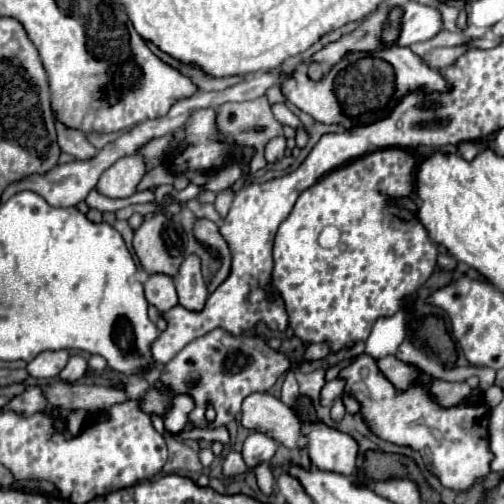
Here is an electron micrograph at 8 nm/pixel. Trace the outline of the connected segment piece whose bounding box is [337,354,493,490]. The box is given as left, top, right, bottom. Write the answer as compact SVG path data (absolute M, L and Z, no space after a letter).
M367 354L357 356L339 372L337 378L345 380L345 394L353 396L361 404L361 416L369 430L381 440L409 446L423 454L433 476L437 476L445 488L471 490L489 476L493 460L493 452L489 450L491 408L483 396L457 406L437 406L437 402L425 394L425 378L431 378L429 374L421 372L417 386L397 390L397 386L379 370L377 360Z

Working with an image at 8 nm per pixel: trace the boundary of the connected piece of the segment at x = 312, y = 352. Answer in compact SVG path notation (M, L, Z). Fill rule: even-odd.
M319 342L319 344L309 344L307 346L307 352L305 352L305 358L307 360L319 360L323 356L327 356L331 352L329 344L327 342Z

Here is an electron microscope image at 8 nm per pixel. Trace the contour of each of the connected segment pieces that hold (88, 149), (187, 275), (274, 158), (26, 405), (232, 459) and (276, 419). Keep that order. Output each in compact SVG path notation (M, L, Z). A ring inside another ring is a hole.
M55 122L57 128L57 142L59 148L65 154L71 154L77 160L89 160L95 156L95 148L89 144L87 136L81 134L81 130L69 130L67 126L61 126L61 122Z
M187 256L185 262L179 268L179 274L175 276L175 288L179 296L179 304L185 306L187 310L201 312L209 292L201 276L201 264L197 256Z
M277 136L273 138L267 146L265 146L265 160L269 164L279 162L283 158L283 146L285 146L285 136Z
M27 386L25 392L21 396L17 396L15 400L11 400L5 408L21 412L21 414L35 414L35 412L45 410L45 406L47 406L47 402L43 398L41 386Z
M231 450L223 462L223 474L225 476L237 476L237 474L245 474L249 470L249 466L245 466L245 460L241 458L241 452Z
M251 394L243 402L241 424L259 430L287 448L299 448L301 422L295 412L271 394Z

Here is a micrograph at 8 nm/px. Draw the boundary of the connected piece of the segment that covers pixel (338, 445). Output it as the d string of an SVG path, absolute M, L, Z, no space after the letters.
M313 424L307 436L311 464L319 470L351 476L357 472L359 444L351 436L327 428L325 424Z

